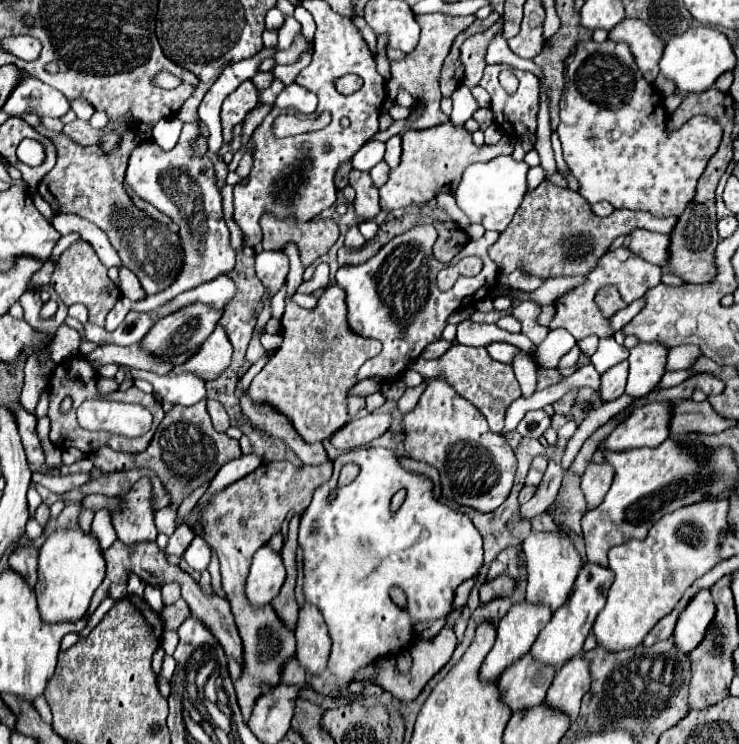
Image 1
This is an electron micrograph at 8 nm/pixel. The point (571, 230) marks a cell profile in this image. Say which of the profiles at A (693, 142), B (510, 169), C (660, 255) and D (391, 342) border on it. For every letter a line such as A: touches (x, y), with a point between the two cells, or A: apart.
A: touches (646, 211)
B: touches (515, 213)
C: touches (649, 230)
D: touches (491, 257)

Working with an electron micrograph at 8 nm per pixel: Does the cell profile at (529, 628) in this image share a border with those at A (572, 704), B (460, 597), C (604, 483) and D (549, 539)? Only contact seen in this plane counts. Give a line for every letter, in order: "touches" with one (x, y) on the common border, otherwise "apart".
A: apart
B: apart
C: apart
D: touches (539, 603)

